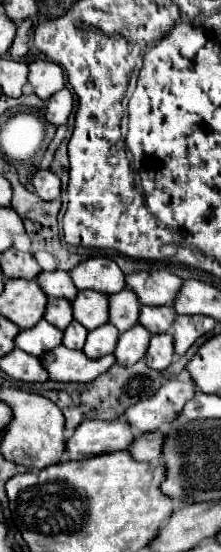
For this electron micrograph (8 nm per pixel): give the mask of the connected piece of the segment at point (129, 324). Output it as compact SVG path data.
M121 290L117 296L109 296L109 322L115 324L121 332L133 328L139 322L141 304L133 290Z

